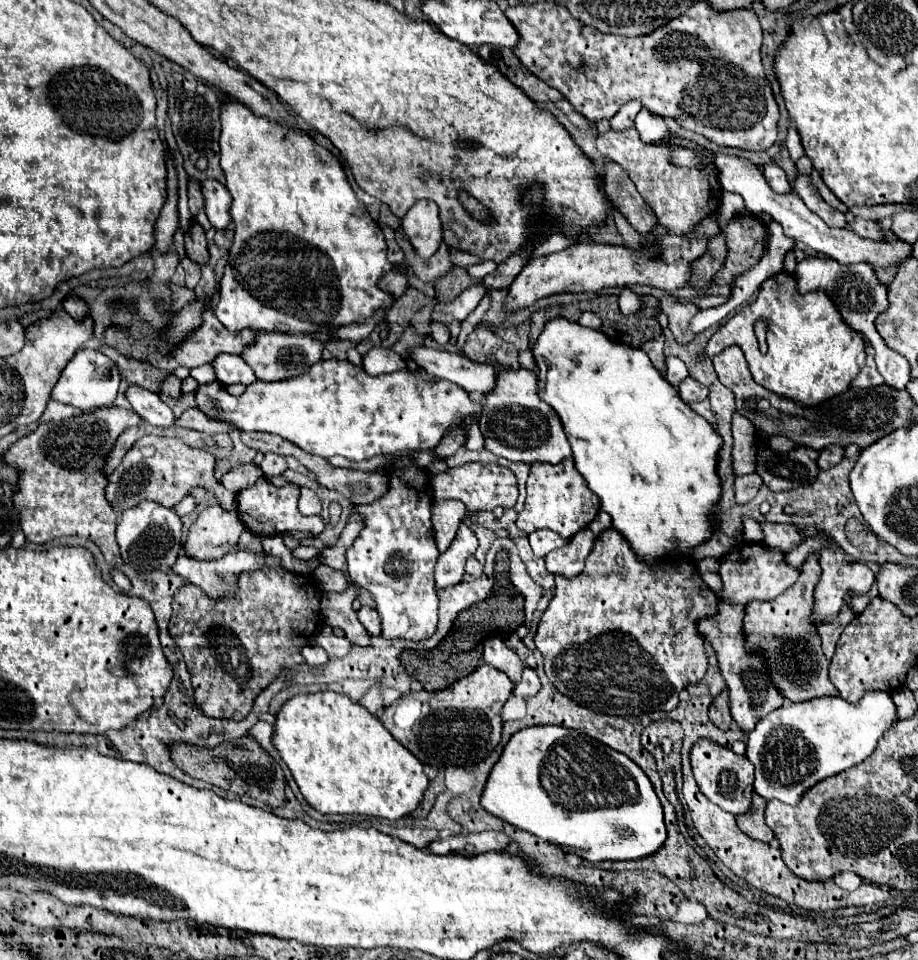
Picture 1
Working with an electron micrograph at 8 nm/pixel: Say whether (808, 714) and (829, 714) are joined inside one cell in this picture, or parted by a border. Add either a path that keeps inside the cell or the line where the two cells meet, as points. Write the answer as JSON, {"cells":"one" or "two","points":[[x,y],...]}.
{"cells":"one","points":[[818,715]]}

